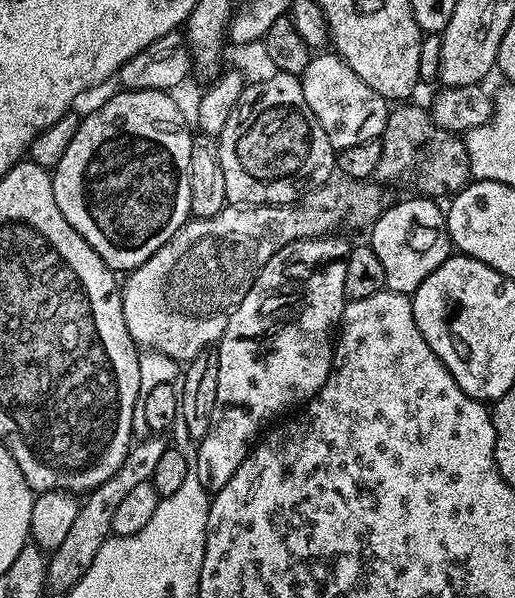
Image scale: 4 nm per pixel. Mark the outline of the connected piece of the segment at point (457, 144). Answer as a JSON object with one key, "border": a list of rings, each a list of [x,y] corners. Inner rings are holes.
{"border":[[[399,103],[388,113],[387,124],[380,137],[381,161],[378,162],[375,179],[380,182],[396,180],[403,172],[417,168],[424,175],[425,197],[441,198],[455,194],[470,180],[463,139],[457,133],[446,131],[434,123],[425,107],[423,109],[412,103]]]}

